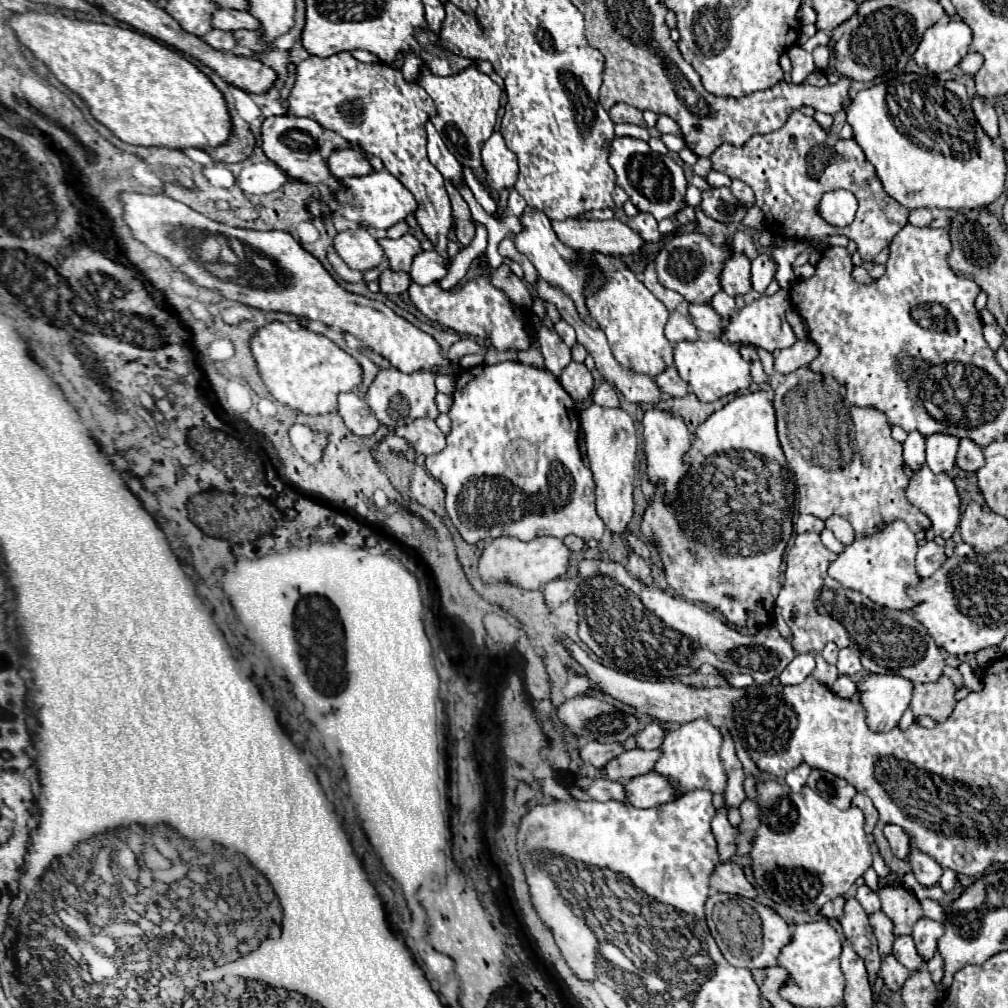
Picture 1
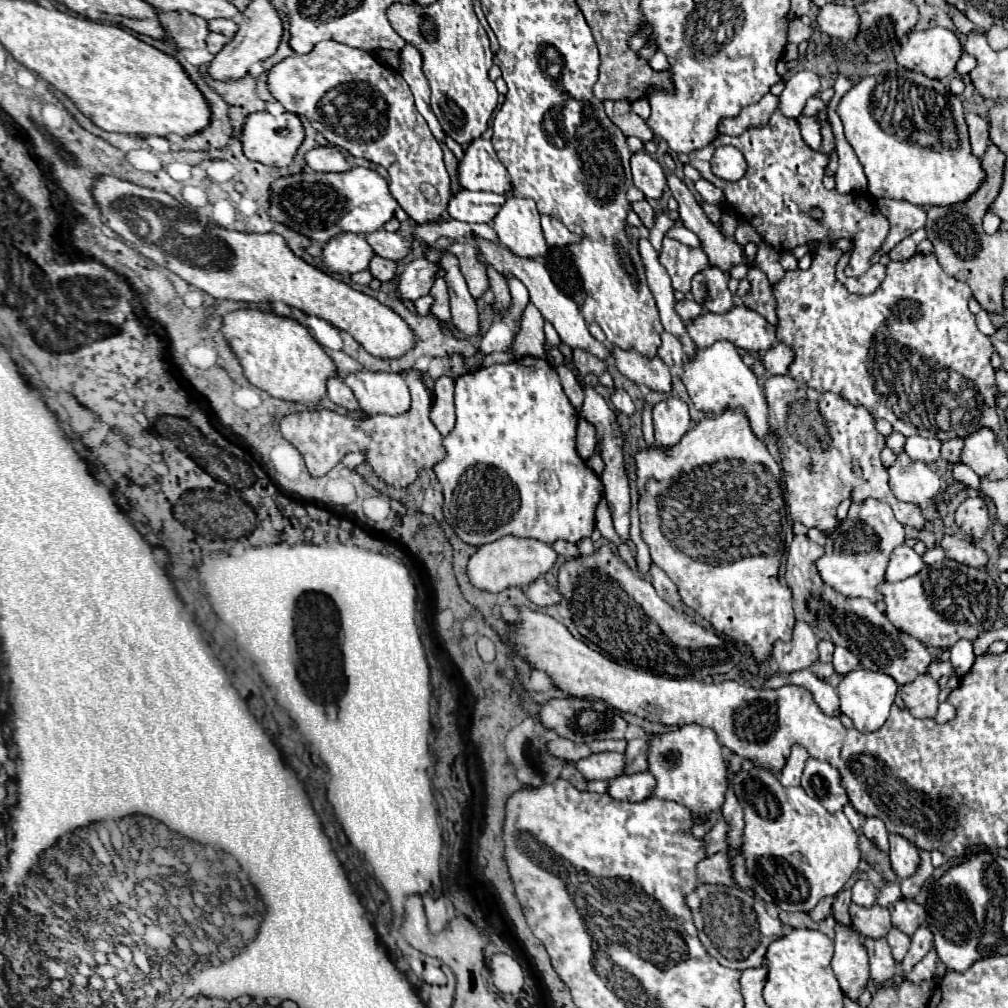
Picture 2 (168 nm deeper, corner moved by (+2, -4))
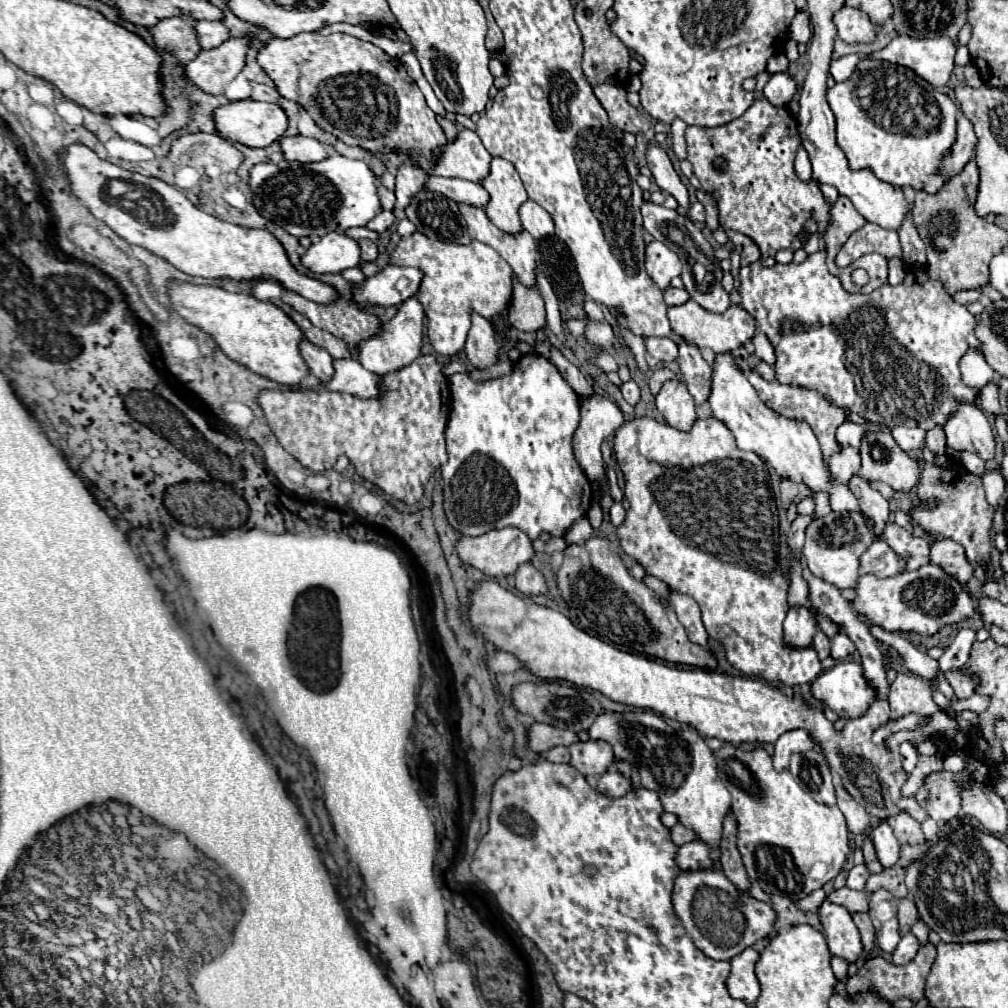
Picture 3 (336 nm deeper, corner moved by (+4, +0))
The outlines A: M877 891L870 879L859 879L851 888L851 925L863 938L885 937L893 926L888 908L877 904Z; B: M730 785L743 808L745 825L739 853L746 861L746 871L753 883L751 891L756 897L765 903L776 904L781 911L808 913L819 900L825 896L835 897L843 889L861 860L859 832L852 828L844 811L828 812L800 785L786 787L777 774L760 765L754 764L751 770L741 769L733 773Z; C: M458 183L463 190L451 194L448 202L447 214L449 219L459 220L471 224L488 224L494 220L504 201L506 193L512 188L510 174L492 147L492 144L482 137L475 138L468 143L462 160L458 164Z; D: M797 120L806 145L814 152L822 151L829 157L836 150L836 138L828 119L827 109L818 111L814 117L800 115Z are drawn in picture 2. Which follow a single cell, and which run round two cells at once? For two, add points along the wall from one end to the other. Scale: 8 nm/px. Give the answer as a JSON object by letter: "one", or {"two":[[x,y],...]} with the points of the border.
{"A":{"two":[[851,901],[865,906],[876,903]]},"B":"one","C":{"two":[[463,189],[487,190],[504,195]]},"D":{"two":[[812,118],[818,123],[821,136],[821,150]]}}

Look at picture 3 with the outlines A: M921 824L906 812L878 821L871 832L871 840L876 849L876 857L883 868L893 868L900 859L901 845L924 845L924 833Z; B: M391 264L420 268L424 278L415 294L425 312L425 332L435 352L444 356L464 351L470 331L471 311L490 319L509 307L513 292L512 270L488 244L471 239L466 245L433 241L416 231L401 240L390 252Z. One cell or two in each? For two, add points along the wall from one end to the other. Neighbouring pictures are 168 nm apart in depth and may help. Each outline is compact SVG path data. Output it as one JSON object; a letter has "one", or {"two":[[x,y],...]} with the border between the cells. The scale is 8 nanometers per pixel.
{"A":{"two":[[887,821],[887,824],[893,830],[895,838],[901,844]]},"B":"one"}

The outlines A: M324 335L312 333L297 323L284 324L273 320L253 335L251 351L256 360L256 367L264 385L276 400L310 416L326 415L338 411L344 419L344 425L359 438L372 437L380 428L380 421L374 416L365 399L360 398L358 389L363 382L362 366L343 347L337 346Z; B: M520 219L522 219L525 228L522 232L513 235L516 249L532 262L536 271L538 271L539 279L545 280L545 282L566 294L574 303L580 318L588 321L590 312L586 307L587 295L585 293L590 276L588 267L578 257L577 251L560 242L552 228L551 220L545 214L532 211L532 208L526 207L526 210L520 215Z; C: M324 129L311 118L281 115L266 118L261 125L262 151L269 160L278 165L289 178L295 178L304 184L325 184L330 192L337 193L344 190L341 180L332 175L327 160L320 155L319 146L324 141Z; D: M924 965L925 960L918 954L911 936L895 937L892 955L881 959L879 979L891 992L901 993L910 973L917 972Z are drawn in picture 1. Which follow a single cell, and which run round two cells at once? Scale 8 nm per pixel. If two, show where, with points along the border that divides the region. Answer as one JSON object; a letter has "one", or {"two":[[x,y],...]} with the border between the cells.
{"A":{"two":[[357,394],[352,391],[341,393],[337,397],[337,410]]},"B":"one","C":"one","D":{"two":[[892,954],[901,964],[910,972]]}}

